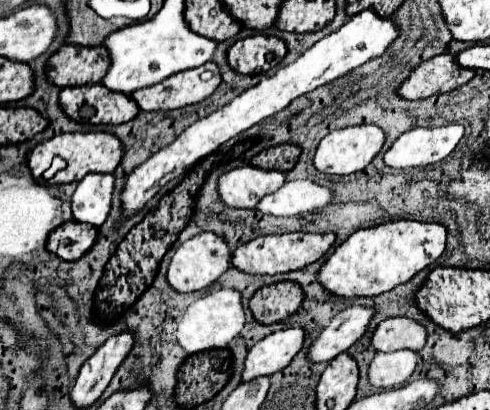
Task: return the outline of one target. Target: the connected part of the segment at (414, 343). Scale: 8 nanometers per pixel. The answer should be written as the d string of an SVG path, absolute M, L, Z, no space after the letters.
M389 318L379 324L373 334L373 346L381 352L395 350L415 350L419 352L425 346L427 330L413 318Z

